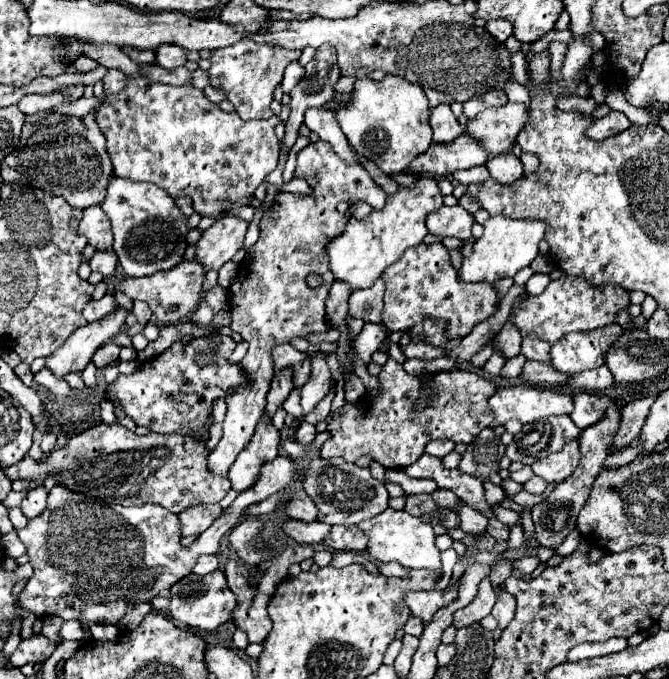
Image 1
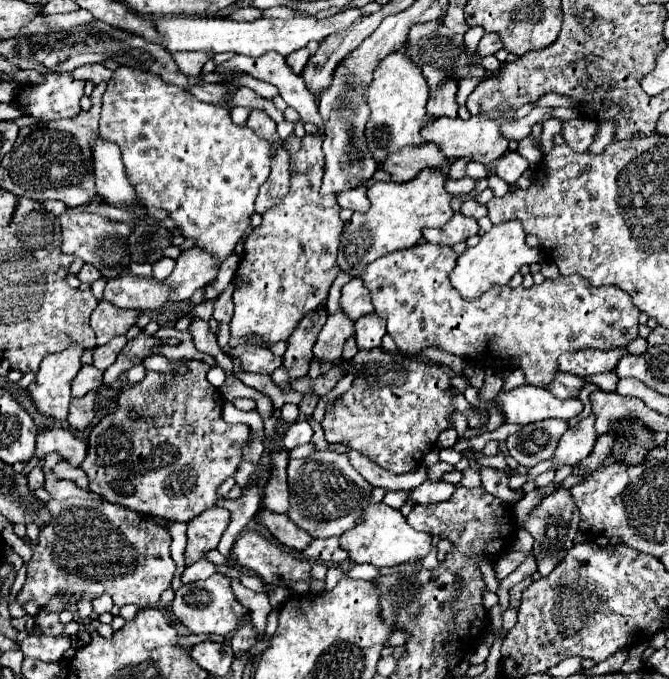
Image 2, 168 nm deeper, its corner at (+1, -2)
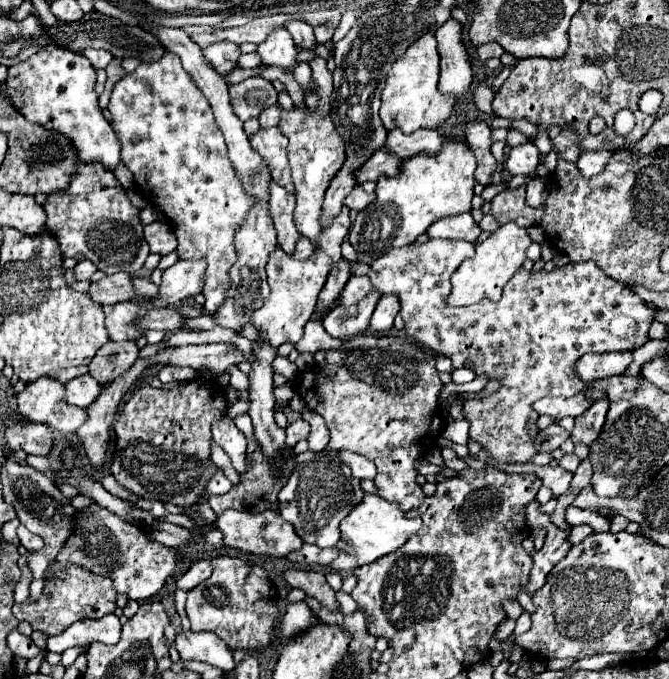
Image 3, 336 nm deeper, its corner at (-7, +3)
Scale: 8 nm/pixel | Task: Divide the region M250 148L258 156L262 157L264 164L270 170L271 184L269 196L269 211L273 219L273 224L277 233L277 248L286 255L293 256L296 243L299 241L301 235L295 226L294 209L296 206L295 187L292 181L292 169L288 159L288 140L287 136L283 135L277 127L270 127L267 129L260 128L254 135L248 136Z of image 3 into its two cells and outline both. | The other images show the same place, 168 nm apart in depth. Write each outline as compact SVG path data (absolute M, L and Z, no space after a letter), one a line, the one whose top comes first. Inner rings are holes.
M277 127L260 128L260 131L248 136L248 141L250 148L262 157L264 164L270 170L272 181L288 190L289 194L294 194L295 187L288 159L287 136L283 135Z
M271 180L269 211L277 233L277 248L290 256L293 256L296 243L301 237L294 222L295 206L296 194L289 194L288 190Z

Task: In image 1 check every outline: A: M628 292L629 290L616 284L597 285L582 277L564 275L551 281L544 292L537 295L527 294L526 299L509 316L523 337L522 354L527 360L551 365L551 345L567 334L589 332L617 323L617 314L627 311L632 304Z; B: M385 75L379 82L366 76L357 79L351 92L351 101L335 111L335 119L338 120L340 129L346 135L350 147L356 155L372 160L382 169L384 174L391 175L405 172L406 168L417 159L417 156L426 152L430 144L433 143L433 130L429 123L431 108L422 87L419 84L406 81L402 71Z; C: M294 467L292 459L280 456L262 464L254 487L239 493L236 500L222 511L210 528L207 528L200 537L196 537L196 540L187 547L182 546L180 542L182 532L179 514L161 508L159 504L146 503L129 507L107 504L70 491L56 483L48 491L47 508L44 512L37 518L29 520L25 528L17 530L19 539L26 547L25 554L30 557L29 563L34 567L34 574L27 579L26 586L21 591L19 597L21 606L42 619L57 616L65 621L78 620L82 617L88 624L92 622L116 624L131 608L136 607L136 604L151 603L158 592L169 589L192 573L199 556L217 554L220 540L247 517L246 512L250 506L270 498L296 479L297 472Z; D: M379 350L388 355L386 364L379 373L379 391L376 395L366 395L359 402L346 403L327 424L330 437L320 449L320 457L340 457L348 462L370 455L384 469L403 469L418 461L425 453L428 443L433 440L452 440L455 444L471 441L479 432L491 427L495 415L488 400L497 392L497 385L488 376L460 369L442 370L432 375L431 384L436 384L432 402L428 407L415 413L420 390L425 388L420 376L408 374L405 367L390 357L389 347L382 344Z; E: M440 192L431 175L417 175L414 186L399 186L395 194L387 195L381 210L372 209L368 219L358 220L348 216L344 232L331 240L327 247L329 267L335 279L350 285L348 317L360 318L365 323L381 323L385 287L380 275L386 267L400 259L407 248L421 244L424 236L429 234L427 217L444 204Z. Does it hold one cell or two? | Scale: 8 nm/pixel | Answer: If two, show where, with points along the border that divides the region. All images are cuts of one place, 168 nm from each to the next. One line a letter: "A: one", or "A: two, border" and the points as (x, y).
A: two, border (523, 337), (534, 334), (539, 339), (551, 344)
B: one
C: one
D: one
E: two, border (379, 279), (376, 279), (368, 287), (351, 291)

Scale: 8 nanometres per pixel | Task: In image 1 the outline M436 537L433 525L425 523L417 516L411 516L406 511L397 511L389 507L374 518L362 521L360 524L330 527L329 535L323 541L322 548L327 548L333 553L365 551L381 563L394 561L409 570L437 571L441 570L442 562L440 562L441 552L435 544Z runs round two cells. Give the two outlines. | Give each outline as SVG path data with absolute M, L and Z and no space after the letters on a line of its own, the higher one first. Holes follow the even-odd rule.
M389 507L374 518L362 521L357 526L368 537L365 552L368 552L374 560L381 563L394 561L394 563L401 564L409 570L441 570L441 552L435 544L437 535L434 534L433 525L425 523L419 517Z
M335 525L330 527L329 535L322 543L322 548L327 548L333 553L366 551L368 537L357 525Z

